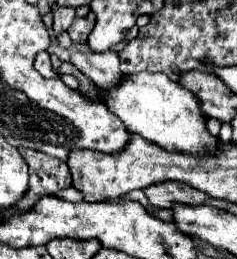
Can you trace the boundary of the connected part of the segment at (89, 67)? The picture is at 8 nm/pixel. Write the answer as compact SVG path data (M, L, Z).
M114 51L108 53L76 53L70 59L78 71L82 71L88 79L92 79L98 87L114 89L122 83L122 73L118 71L118 55Z

